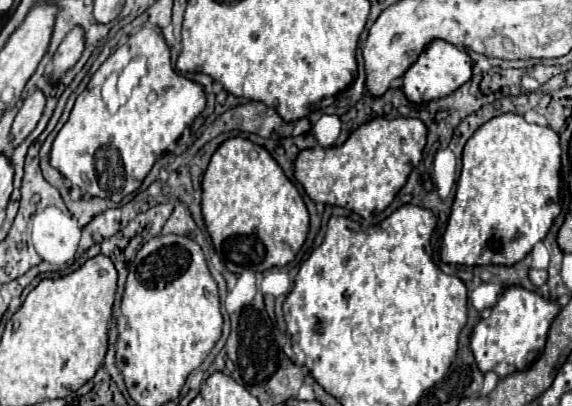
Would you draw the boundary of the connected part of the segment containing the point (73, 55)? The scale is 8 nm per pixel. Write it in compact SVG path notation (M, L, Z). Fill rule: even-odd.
M75 27L59 45L59 49L53 55L53 69L49 73L49 81L53 81L53 85L57 85L61 81L61 77L79 61L81 53L83 53L83 29Z

